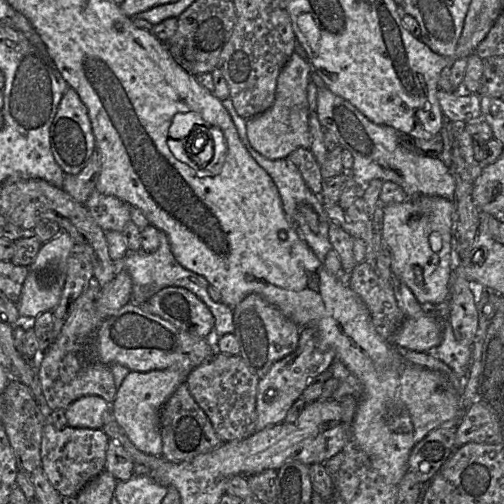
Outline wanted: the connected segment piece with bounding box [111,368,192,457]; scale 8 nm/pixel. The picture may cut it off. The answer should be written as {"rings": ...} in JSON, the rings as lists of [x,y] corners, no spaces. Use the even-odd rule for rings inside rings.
{"rings":[[[169,368],[150,372],[130,371],[124,378],[111,404],[111,412],[138,450],[156,457],[162,456],[161,408],[175,390],[181,384],[186,383],[191,371],[191,368]]]}

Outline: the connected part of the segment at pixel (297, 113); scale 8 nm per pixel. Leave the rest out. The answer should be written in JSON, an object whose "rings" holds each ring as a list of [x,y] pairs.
{"rings":[[[294,52],[277,78],[275,100],[270,109],[247,120],[246,130],[250,145],[269,160],[287,158],[298,148],[310,147],[310,110],[307,88],[311,80],[310,63]]]}

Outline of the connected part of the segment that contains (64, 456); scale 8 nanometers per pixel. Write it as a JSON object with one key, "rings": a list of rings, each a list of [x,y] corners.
{"rings":[[[33,395],[33,397],[34,397],[34,399],[35,399],[35,401],[36,401],[36,403],[37,403],[37,405],[38,405],[38,407],[39,407],[39,409],[40,409],[40,413],[41,413],[41,415],[42,415],[42,433],[41,433],[41,441],[40,441],[40,459],[41,459],[41,468],[42,468],[42,470],[43,470],[43,472],[44,472],[44,474],[45,474],[45,476],[46,476],[46,477],[47,477],[47,479],[48,479],[48,481],[49,481],[49,482],[50,482],[50,484],[51,484],[51,485],[52,485],[52,486],[53,486],[53,488],[54,488],[54,489],[55,489],[55,490],[56,490],[56,491],[57,491],[57,492],[58,492],[58,493],[59,493],[59,494],[60,494],[60,496],[61,496],[61,497],[62,497],[62,498],[63,498],[63,497],[76,497],[76,496],[77,496],[77,495],[78,495],[78,493],[79,493],[79,492],[80,492],[80,491],[81,491],[81,490],[82,490],[82,489],[83,489],[83,487],[84,487],[84,486],[85,486],[85,485],[86,485],[86,484],[87,484],[87,483],[88,483],[88,482],[89,482],[89,481],[90,481],[90,480],[92,480],[92,479],[93,479],[93,478],[95,478],[95,477],[96,477],[96,476],[97,476],[97,475],[99,475],[99,474],[100,474],[100,473],[102,473],[102,472],[103,472],[103,471],[104,471],[104,467],[105,467],[105,459],[106,459],[106,450],[107,450],[107,445],[108,445],[108,439],[109,439],[109,438],[108,438],[108,436],[107,436],[107,435],[106,435],[106,434],[105,434],[105,432],[104,432],[104,431],[103,431],[103,430],[102,430],[102,429],[89,429],[89,428],[73,428],[73,427],[70,427],[70,426],[65,426],[65,427],[64,427],[64,428],[63,428],[63,429],[56,429],[56,428],[55,428],[55,427],[54,427],[54,426],[53,426],[53,425],[52,425],[52,424],[51,424],[51,423],[50,423],[50,422],[49,422],[49,420],[48,420],[48,416],[49,416],[49,411],[48,411],[48,410],[42,410],[42,408],[41,408],[41,407],[40,407],[40,405],[39,405],[39,403],[38,403],[38,402],[37,402],[37,400],[36,400],[36,398],[35,398],[35,396],[34,396],[34,395]]]}

